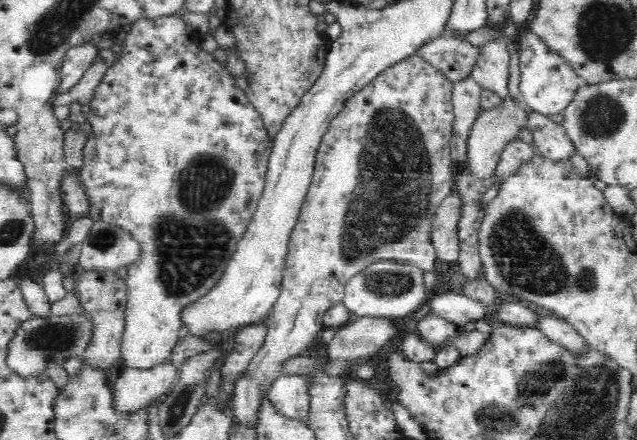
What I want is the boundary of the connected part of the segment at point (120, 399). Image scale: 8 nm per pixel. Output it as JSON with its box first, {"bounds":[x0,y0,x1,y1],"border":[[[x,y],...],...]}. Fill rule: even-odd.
{"bounds":[111,360,177,417],"border":[[[169,360],[148,371],[124,368],[118,380],[111,384],[114,394],[112,410],[120,417],[128,417],[151,402],[164,398],[176,378],[177,368]]]}

